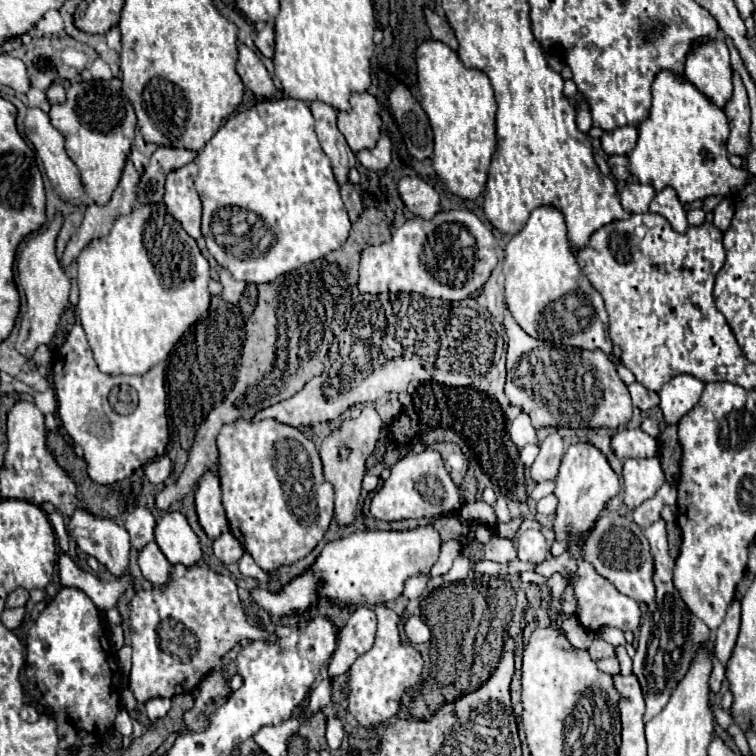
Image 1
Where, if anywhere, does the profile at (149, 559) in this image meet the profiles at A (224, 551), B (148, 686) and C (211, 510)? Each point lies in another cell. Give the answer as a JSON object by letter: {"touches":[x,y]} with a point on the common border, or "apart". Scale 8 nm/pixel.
{"A":"apart","B":{"touches":[168,581]},"C":"apart"}

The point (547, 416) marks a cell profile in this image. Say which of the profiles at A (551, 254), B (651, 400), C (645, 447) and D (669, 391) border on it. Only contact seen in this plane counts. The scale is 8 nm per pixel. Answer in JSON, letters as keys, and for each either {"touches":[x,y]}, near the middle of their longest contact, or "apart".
{"A":{"touches":[528,333]},"B":{"touches":[630,397]},"C":{"touches":[619,428]},"D":"apart"}

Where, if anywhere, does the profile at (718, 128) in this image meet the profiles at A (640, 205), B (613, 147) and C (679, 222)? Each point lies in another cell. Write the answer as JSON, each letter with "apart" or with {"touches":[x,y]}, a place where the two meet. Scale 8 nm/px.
{"A":{"touches":[648,183]},"B":{"touches":[635,144]},"C":{"touches":[675,193]}}

